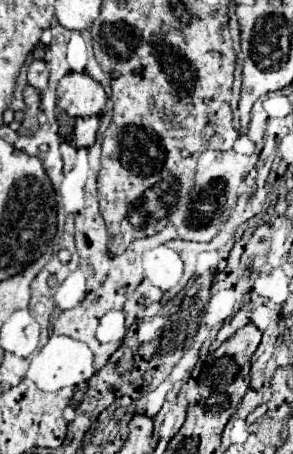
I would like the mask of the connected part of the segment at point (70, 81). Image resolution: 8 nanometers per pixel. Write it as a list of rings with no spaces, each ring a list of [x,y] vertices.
[[[67,73],[57,87],[57,105],[69,117],[101,115],[107,95],[87,73]]]

